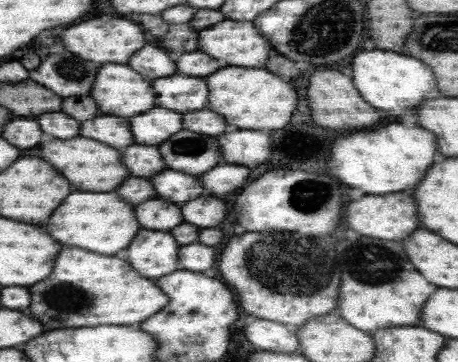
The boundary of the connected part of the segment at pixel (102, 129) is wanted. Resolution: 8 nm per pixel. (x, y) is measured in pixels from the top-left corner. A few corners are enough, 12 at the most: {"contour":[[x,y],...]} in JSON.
{"contour":[[97,116],[83,122],[87,138],[111,146],[131,146],[129,120]]}

